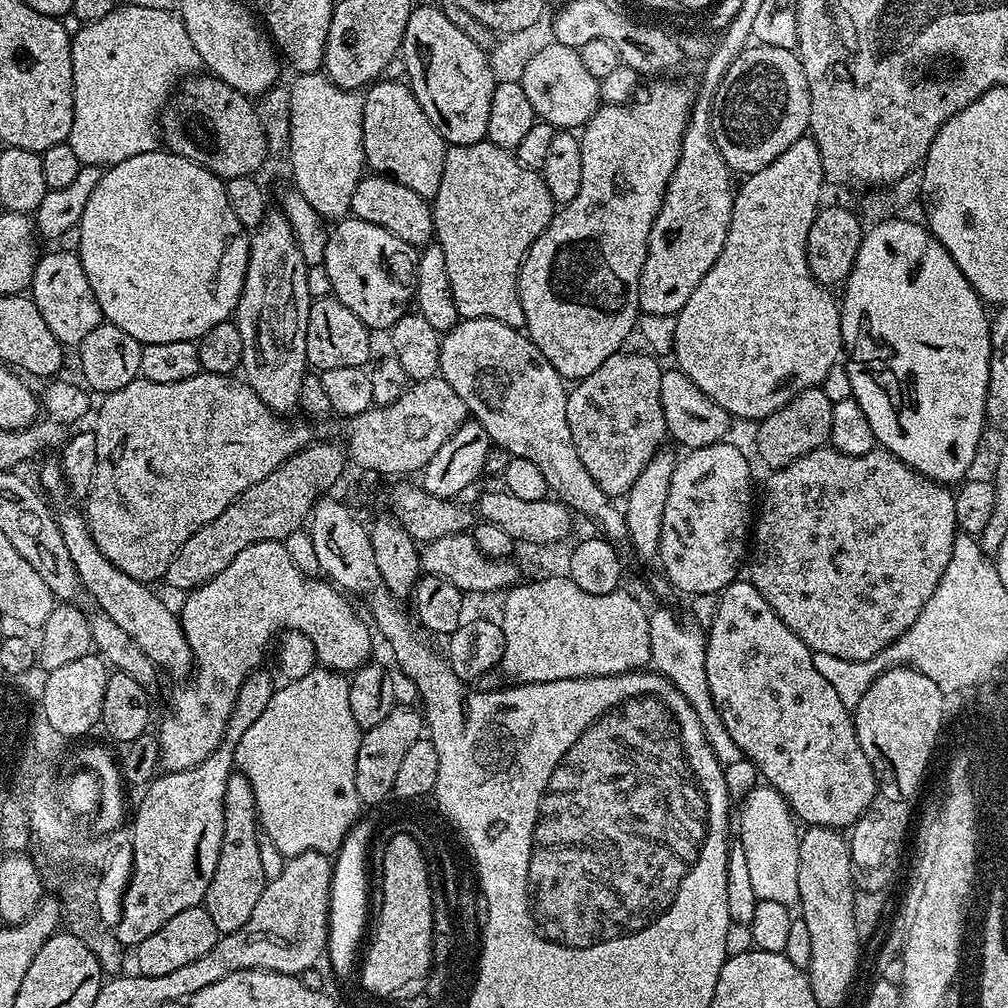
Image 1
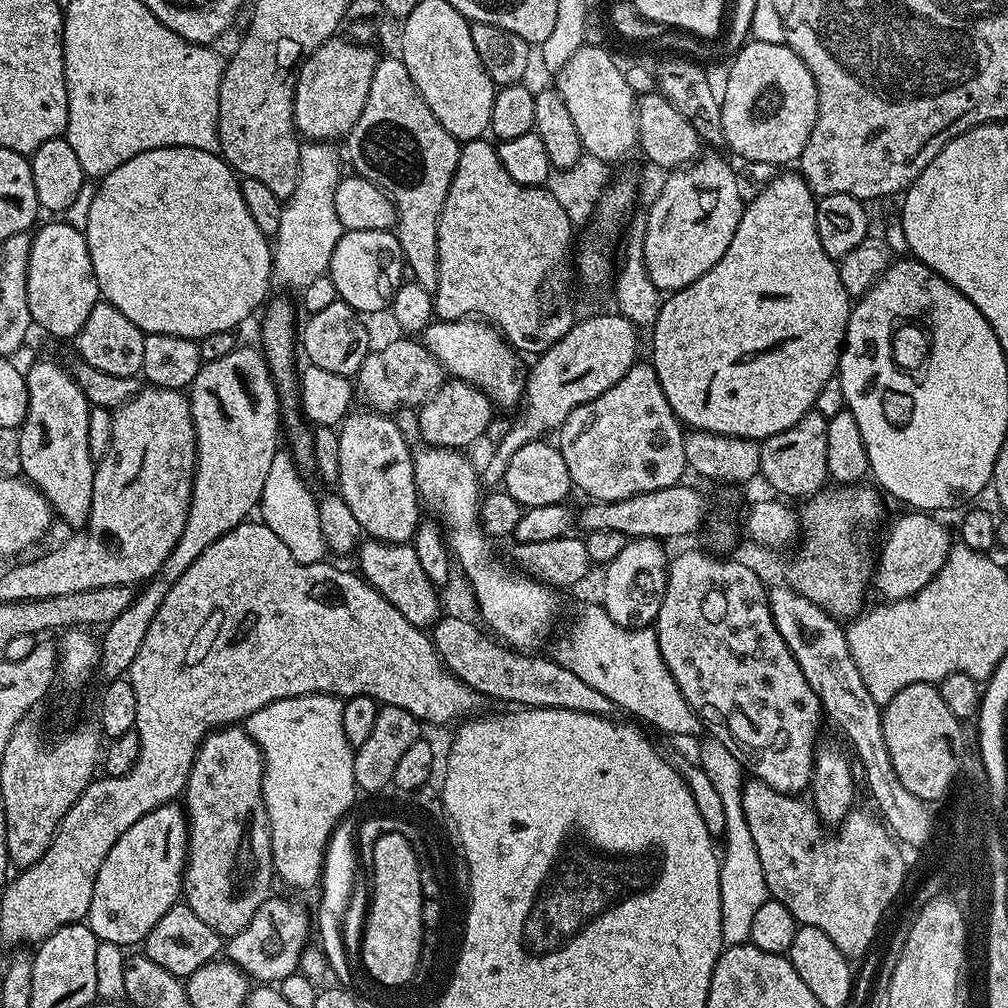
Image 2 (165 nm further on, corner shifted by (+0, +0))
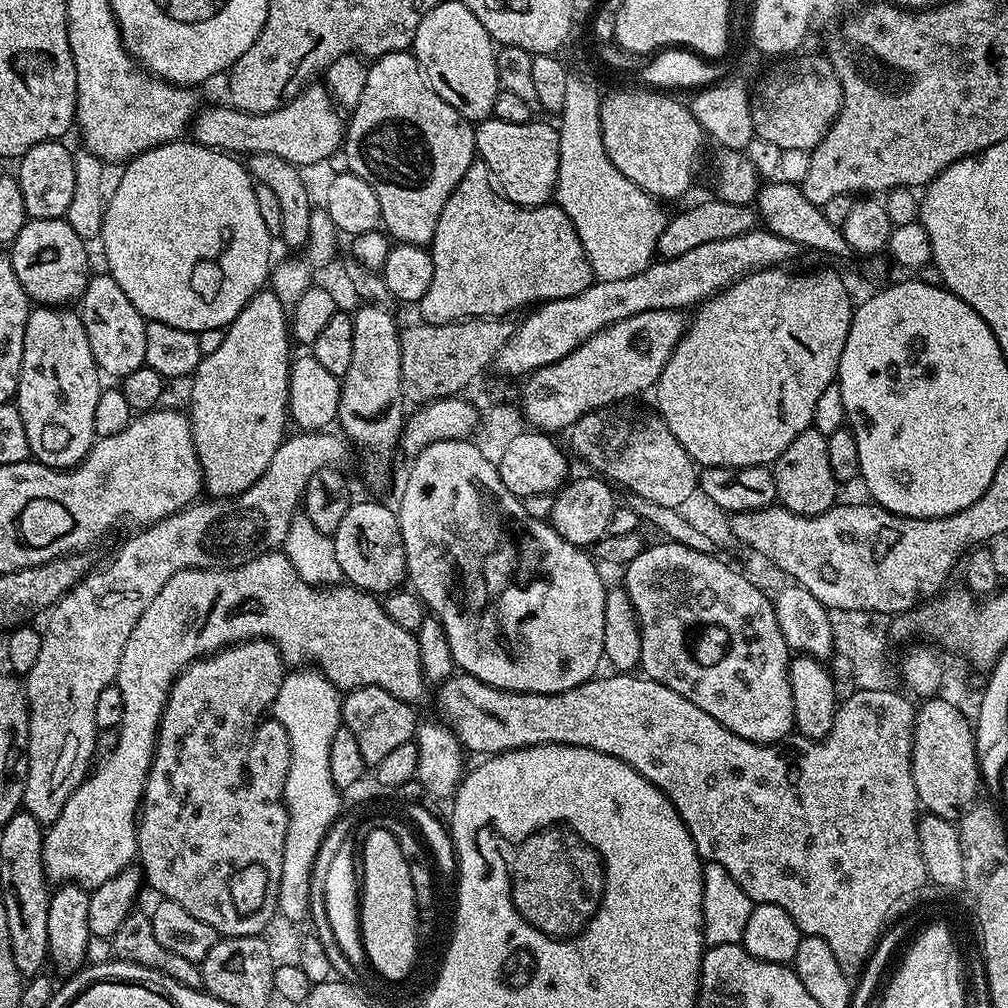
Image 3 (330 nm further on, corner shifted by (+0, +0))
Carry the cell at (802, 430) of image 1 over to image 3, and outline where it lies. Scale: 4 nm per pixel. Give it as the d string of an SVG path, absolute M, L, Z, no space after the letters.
M810 427L798 434L798 438L794 438L794 442L790 442L786 450L782 450L780 457L770 467L779 507L799 516L817 516L830 510L837 503L838 481L834 478L834 470L830 470L828 437L818 429Z

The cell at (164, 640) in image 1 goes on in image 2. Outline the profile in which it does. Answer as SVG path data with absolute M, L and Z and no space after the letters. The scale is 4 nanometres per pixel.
M40 360L32 369L26 372L29 408L18 427L19 456L21 458L21 473L23 479L35 486L48 499L48 505L57 517L60 516L72 527L72 530L83 529L88 523L90 502L94 498L94 474L96 464L94 453L90 451L90 442L86 438L88 429L88 413L90 405L82 390L76 385L76 378L67 367L55 364L52 360Z

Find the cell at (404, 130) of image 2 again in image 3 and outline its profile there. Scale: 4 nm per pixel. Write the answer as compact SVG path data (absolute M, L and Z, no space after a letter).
M408 50L387 52L371 61L366 74L366 90L362 90L358 106L351 109L342 148L349 158L349 171L370 185L378 198L383 231L393 241L421 246L431 245L442 206L446 206L450 194L458 182L462 182L472 161L477 159L473 121L458 114L450 102L442 102L442 98L434 94L420 63Z

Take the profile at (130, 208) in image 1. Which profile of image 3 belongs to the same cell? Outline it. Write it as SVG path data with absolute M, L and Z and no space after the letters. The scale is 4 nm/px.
M181 138L146 150L123 165L124 173L121 174L112 196L110 192L104 206L104 221L98 244L104 247L104 260L108 263L107 275L112 276L114 282L118 282L118 286L122 286L126 298L134 302L134 310L141 312L145 321L166 322L166 326L178 326L178 330L197 334L215 328L226 329L246 304L254 298L256 292L265 287L270 276L268 259L272 256L274 236L266 230L266 222L262 222L262 214L258 211L256 184L248 173L247 167L236 160L239 159L235 155L221 152L219 148L207 148L191 138Z

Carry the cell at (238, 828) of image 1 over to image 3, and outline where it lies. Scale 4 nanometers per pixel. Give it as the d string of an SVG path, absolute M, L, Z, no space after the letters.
M241 640L239 644L231 644L210 656L203 657L180 671L172 689L168 691L168 701L160 719L160 729L156 735L156 757L146 778L144 799L140 806L140 815L136 826L136 850L138 864L142 869L143 879L157 892L157 897L178 902L178 906L190 910L194 918L206 922L206 926L214 926L221 937L259 936L272 915L278 912L278 890L282 882L282 850L286 846L286 826L288 812L284 809L284 787L286 774L290 770L290 738L286 738L286 730L276 720L268 717L274 698L282 686L286 675L284 659L271 640Z

